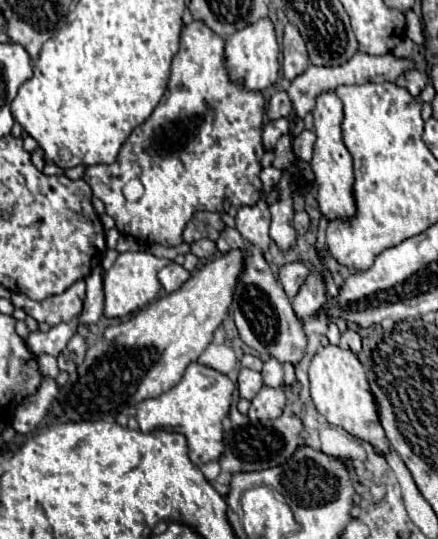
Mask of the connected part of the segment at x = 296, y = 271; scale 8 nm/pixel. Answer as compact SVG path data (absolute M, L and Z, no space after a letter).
M291 262L291 264L281 266L279 282L285 288L289 298L293 298L297 294L297 290L301 288L301 282L305 282L305 274L309 274L309 268L301 262Z

